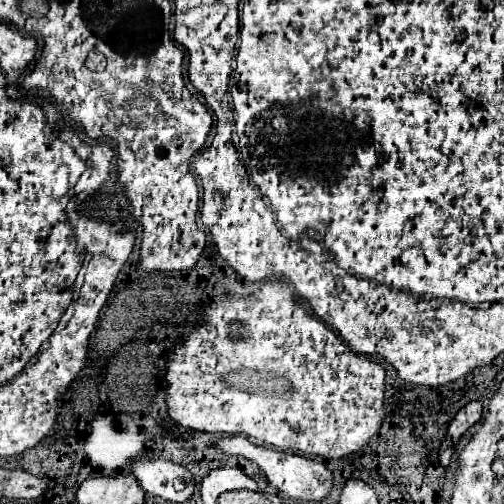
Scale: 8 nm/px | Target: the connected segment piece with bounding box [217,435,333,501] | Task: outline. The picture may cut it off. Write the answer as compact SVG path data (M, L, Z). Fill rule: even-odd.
M227 435L227 437L219 439L219 445L217 447L225 455L243 455L245 459L257 463L259 469L267 475L267 479L281 493L285 493L289 497L307 499L307 501L319 501L331 489L331 483L333 483L331 471L323 463L319 463L315 459L309 459L309 457L303 457L303 455L297 455L297 453L289 453L289 451L277 451L277 449L271 449L271 447L259 447L259 445L253 445L243 435Z

